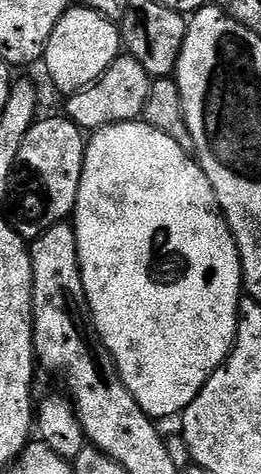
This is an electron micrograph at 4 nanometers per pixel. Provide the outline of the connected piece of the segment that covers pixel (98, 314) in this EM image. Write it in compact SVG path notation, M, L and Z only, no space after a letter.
M144 121L113 123L88 136L85 144L85 164L81 166L81 184L71 222L77 234L77 256L92 330L109 358L113 360L117 372L121 374L122 383L131 393L131 397L135 397L143 413L147 413L154 421L162 421L161 419L167 418L168 415L180 416L191 405L191 401L195 401L195 397L215 373L215 369L219 369L229 356L233 342L237 340L237 321L243 298L241 254L229 231L229 225L221 214L221 206L217 203L217 194L213 191L211 181L207 181L196 158L175 145L175 141L167 137L167 133L159 133L159 129Z

